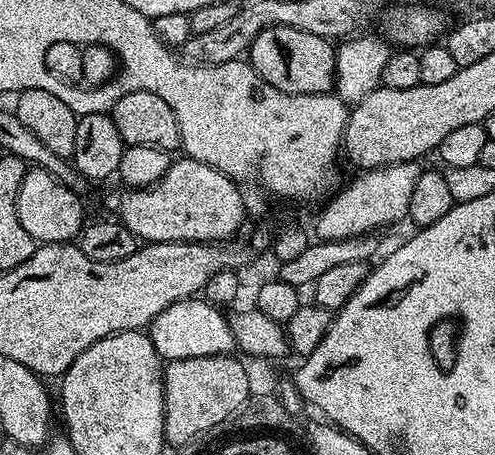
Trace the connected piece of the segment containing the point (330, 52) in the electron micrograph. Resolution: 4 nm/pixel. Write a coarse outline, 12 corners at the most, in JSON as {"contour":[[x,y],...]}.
{"contour":[[263,29],[247,61],[283,93],[328,95],[334,44]]}

